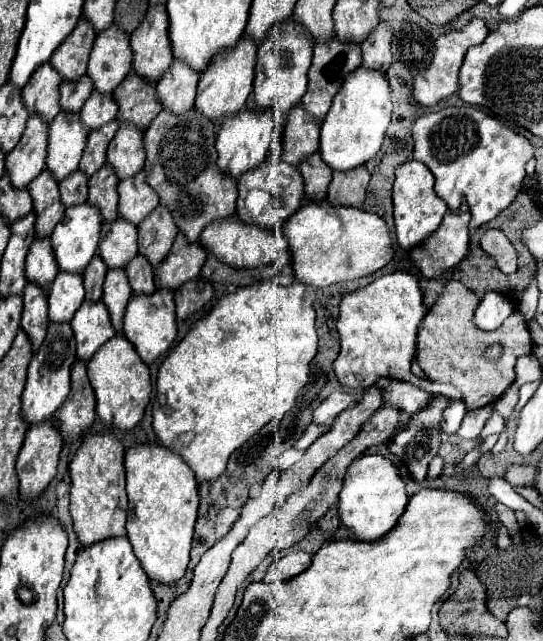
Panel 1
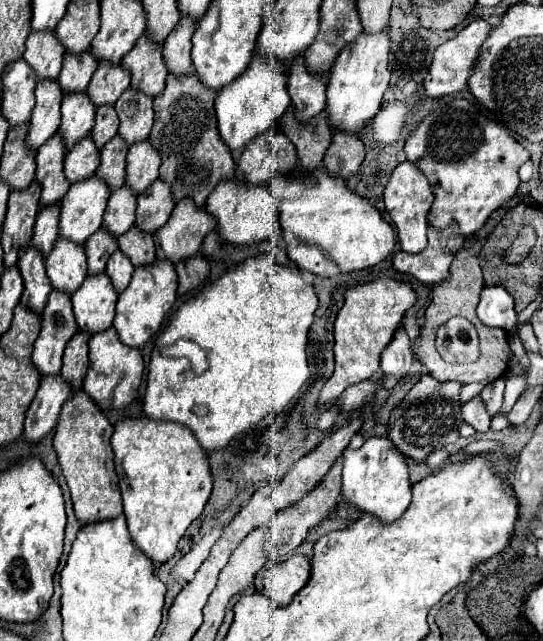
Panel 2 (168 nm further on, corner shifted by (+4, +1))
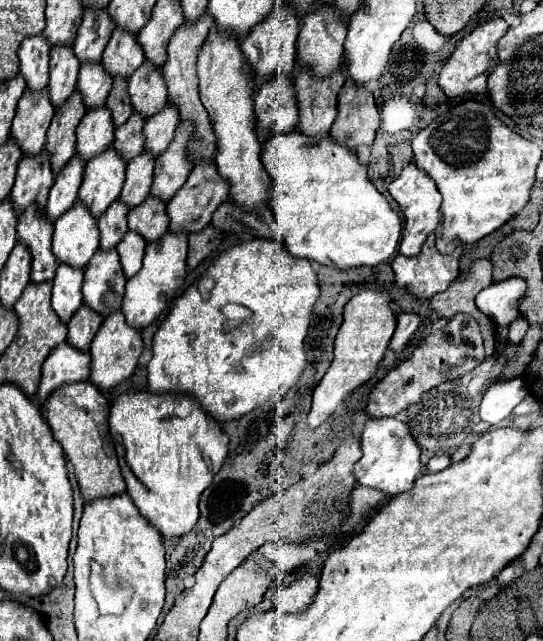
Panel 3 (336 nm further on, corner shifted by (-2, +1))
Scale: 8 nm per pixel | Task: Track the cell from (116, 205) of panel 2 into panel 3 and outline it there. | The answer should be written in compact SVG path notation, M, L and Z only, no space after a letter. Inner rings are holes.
M149 152L139 154L137 158L131 160L131 164L127 164L127 180L119 196L123 204L127 204L129 208L135 208L147 198L151 180L153 180L153 166L155 166L155 160L151 158Z

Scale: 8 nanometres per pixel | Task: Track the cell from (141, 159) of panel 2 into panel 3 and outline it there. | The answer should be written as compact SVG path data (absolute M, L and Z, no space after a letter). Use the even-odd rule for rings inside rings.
M165 106L163 114L157 114L155 118L151 118L151 122L145 122L145 150L149 150L153 158L159 158L169 148L175 138L177 124L179 118L175 118L175 110L171 110L171 106Z

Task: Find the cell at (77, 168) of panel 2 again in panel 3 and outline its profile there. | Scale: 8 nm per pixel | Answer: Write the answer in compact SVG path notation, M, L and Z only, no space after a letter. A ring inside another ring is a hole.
M89 110L77 128L77 156L89 162L113 144L111 114L105 110Z

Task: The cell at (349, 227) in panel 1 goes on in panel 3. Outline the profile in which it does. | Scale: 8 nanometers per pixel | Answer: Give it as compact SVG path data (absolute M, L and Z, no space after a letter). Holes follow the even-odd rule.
M295 130L295 134L275 134L263 146L261 162L273 182L275 234L285 240L287 250L295 258L349 270L379 266L397 252L401 218L371 184L367 166L347 148L331 142L331 138L316 142Z

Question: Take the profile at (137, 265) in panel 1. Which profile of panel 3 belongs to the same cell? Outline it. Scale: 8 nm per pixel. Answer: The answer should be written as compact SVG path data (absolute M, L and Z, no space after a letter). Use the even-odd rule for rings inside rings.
M151 196L147 198L147 202L143 202L143 206L129 210L127 220L129 220L129 230L141 234L147 244L161 240L161 236L167 232L165 204Z

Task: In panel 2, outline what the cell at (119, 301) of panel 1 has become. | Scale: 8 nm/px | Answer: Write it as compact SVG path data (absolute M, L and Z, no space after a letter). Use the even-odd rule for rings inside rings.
M121 250L111 254L111 258L107 262L107 268L105 268L105 272L109 274L117 292L123 292L129 286L133 270L135 270L135 266L129 262L129 258L125 258L125 254L121 254Z

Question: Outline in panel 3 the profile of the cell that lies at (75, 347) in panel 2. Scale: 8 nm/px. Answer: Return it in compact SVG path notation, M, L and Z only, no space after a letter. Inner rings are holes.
M81 306L71 318L71 322L67 324L67 342L75 350L87 352L101 322L103 318L99 318L99 314L95 314L93 310L87 310L87 306Z

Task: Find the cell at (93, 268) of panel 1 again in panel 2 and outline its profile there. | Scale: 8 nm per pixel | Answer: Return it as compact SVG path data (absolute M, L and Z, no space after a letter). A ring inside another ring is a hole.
M97 230L89 242L85 242L85 252L87 252L87 264L89 264L89 274L99 274L105 270L105 264L109 256L117 250L117 240L109 230Z

